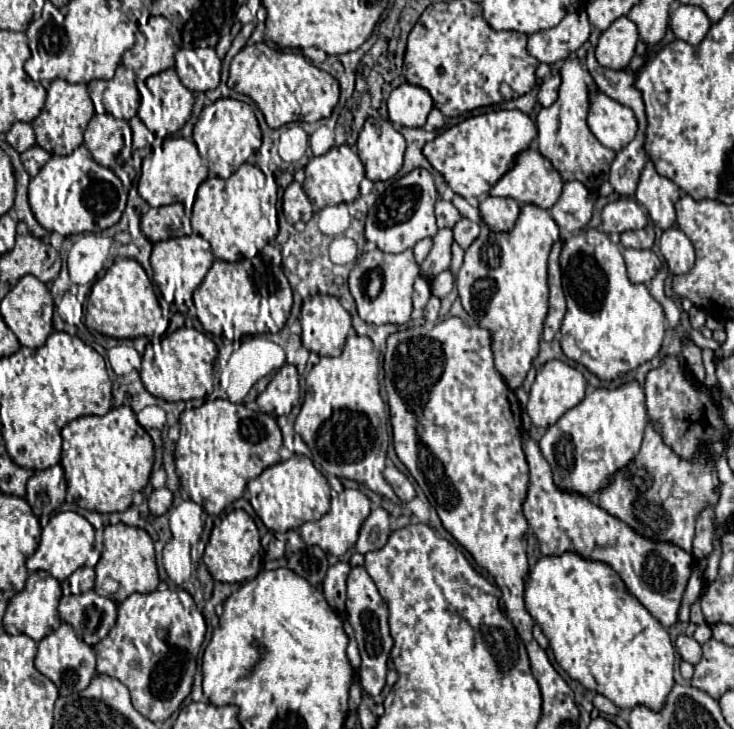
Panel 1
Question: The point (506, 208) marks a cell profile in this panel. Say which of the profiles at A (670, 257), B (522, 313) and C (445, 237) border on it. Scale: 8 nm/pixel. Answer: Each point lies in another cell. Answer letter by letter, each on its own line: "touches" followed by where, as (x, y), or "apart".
A: apart
B: touches (512, 228)
C: apart

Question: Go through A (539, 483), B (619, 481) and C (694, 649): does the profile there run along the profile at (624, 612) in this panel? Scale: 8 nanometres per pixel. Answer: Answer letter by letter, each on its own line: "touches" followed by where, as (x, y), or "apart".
A: touches (617, 574)
B: apart
C: touches (675, 649)

